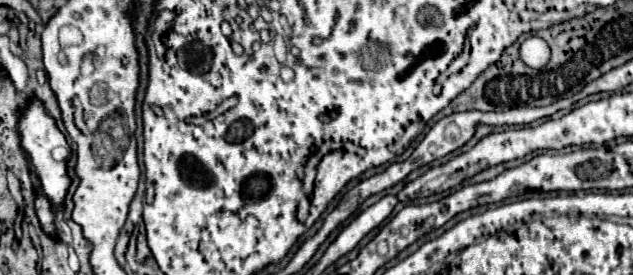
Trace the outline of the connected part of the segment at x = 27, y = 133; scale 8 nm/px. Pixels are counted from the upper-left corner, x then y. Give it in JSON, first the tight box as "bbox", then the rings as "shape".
{"bbox":[18,101,70,237],"shape":[[[32,101],[28,105],[26,113],[20,117],[18,131],[20,131],[20,137],[22,137],[22,147],[28,153],[30,163],[36,169],[36,173],[40,177],[40,183],[42,183],[42,189],[36,191],[36,213],[38,213],[38,219],[40,219],[42,227],[44,227],[44,231],[50,237],[56,237],[58,231],[56,231],[56,225],[54,225],[52,203],[60,205],[64,201],[66,189],[70,185],[70,179],[66,175],[66,159],[70,155],[70,147],[66,143],[66,137],[58,131],[54,119],[44,113],[44,107],[42,107],[40,101]]]}

